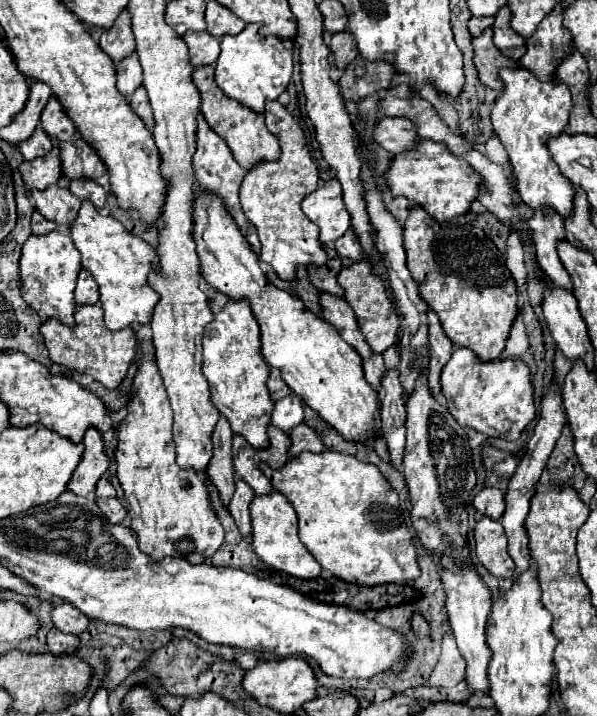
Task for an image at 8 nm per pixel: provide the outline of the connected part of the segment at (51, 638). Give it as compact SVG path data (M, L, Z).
M56 627L48 633L48 649L52 655L70 655L78 649L78 645L80 645L80 639L76 635L62 633Z

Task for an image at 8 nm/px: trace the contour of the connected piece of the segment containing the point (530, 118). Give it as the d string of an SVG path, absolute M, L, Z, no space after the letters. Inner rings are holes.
M500 69L500 79L504 81L504 91L496 99L492 109L492 125L502 145L510 155L510 163L516 175L516 191L524 205L530 209L552 207L562 219L572 215L574 187L564 179L556 167L552 155L548 155L548 139L562 135L568 125L568 111L572 109L572 97L568 87L556 85L552 81L538 81L526 69Z

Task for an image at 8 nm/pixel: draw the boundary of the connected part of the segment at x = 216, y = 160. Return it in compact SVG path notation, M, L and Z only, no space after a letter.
M198 113L198 129L196 129L194 175L196 175L196 181L198 181L198 185L200 185L202 189L212 191L212 193L218 193L218 195L224 199L230 215L234 217L234 221L236 221L238 227L242 229L244 237L248 239L248 243L252 245L252 249L254 249L256 253L260 253L260 241L258 241L256 229L252 227L252 223L248 223L248 219L246 219L246 215L244 215L244 211L242 211L242 207L240 207L240 197L238 197L238 193L240 193L240 183L244 181L246 171L234 161L234 157L232 157L226 141L224 141L222 137L218 137L218 135L208 127L208 123L204 121L204 117L202 117L200 113Z

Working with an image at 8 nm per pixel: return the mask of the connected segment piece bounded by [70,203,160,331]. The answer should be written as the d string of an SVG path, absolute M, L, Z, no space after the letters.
M82 203L76 223L70 229L70 237L82 255L82 267L88 269L100 285L106 327L110 331L120 331L124 327L150 323L152 311L160 299L160 295L148 287L148 275L160 269L154 249L142 239L130 235L114 217L100 215L92 203Z

